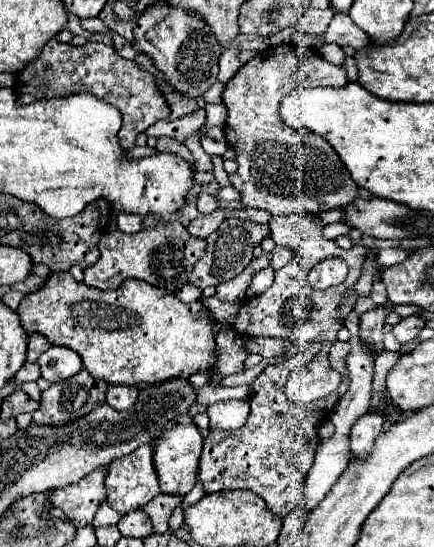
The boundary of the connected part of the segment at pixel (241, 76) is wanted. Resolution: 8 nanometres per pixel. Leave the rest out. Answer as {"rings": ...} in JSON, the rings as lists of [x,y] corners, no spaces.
{"rings":[[[281,45],[281,47],[269,47],[261,51],[257,57],[249,59],[237,71],[237,75],[225,85],[225,91],[223,91],[223,103],[227,107],[225,133],[227,133],[227,143],[237,153],[237,165],[239,165],[239,169],[229,179],[231,179],[231,185],[241,193],[243,207],[265,209],[271,215],[291,215],[291,213],[311,215],[311,213],[339,209],[353,201],[353,179],[347,173],[339,155],[331,149],[331,145],[323,137],[311,131],[291,129],[279,117],[279,101],[293,89],[297,87],[343,87],[345,83],[347,83],[345,69],[325,61],[317,49]]]}

